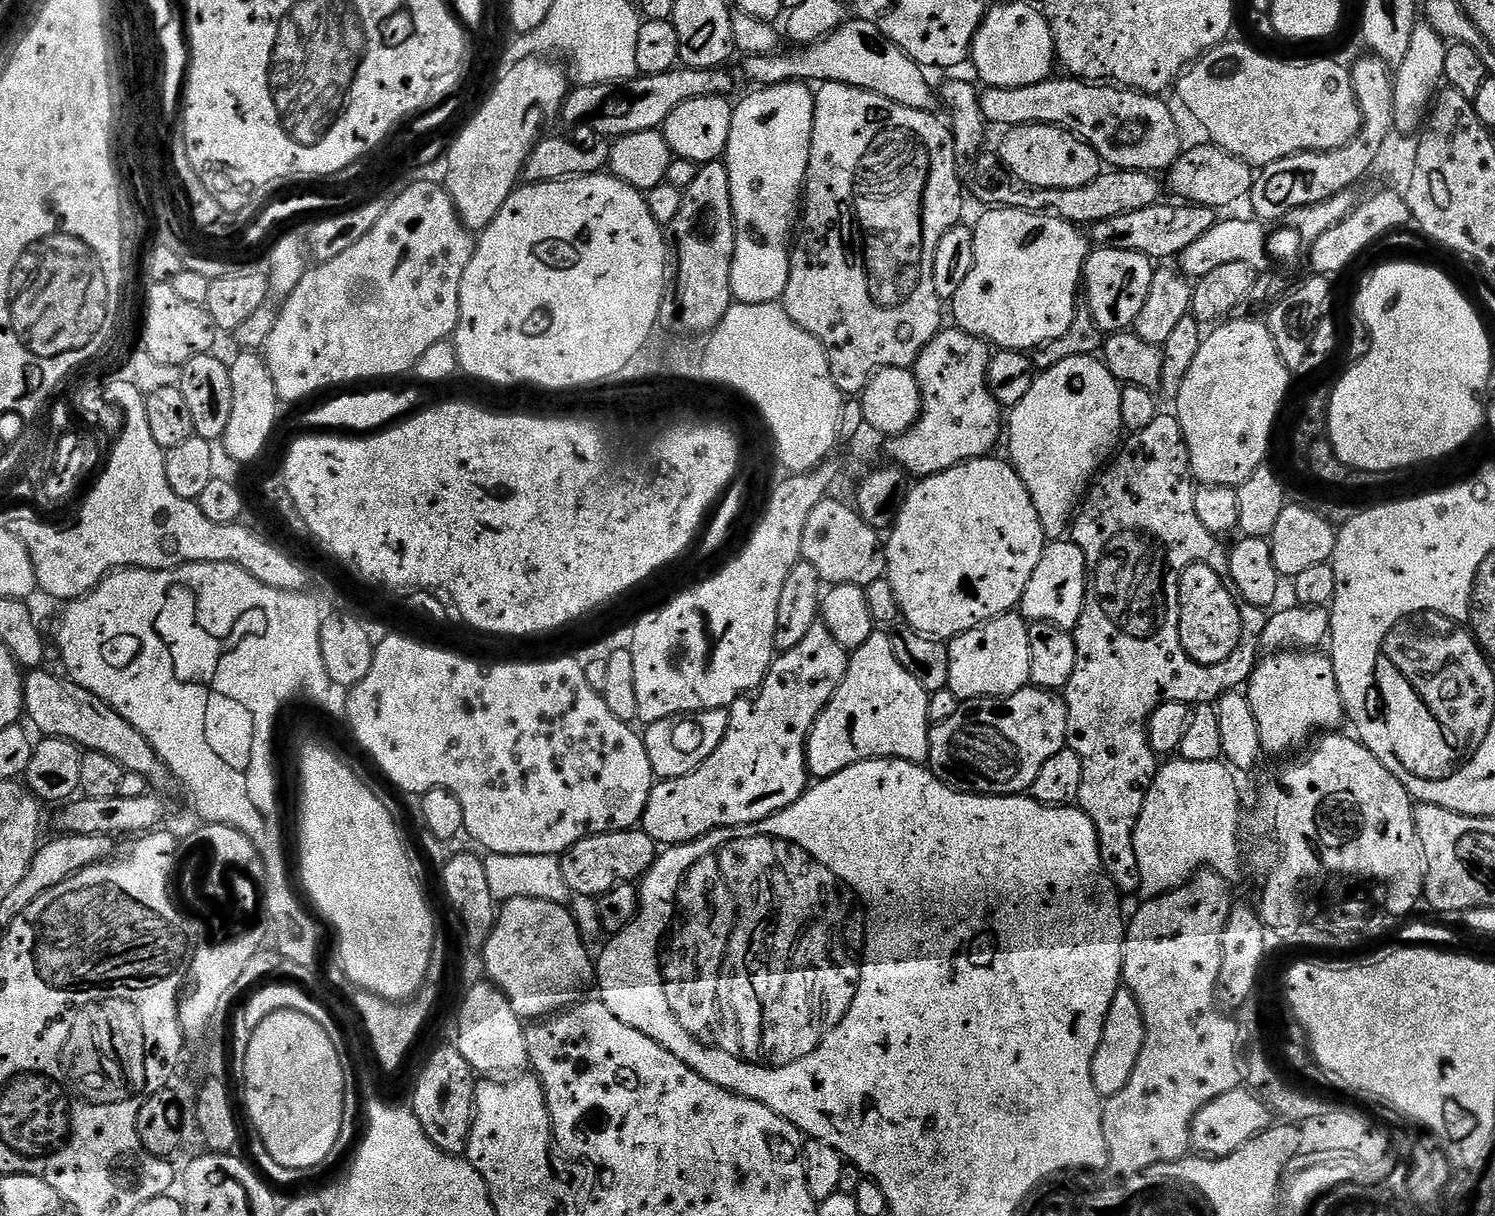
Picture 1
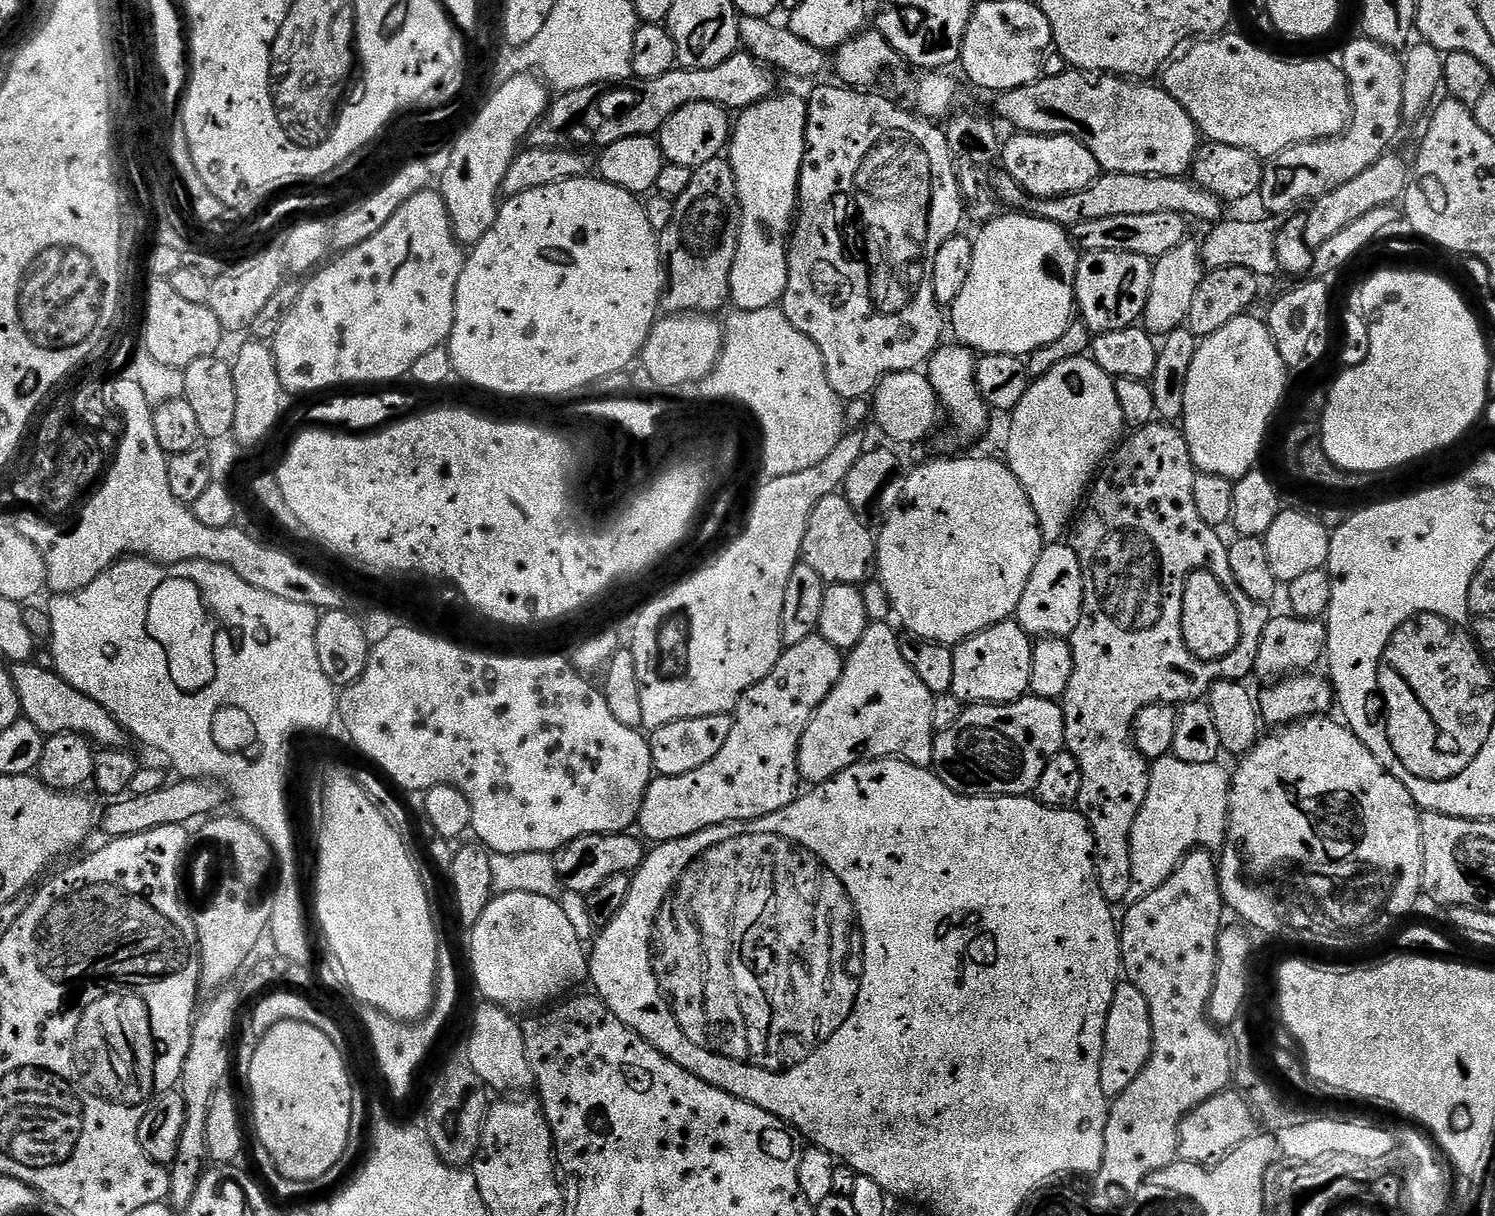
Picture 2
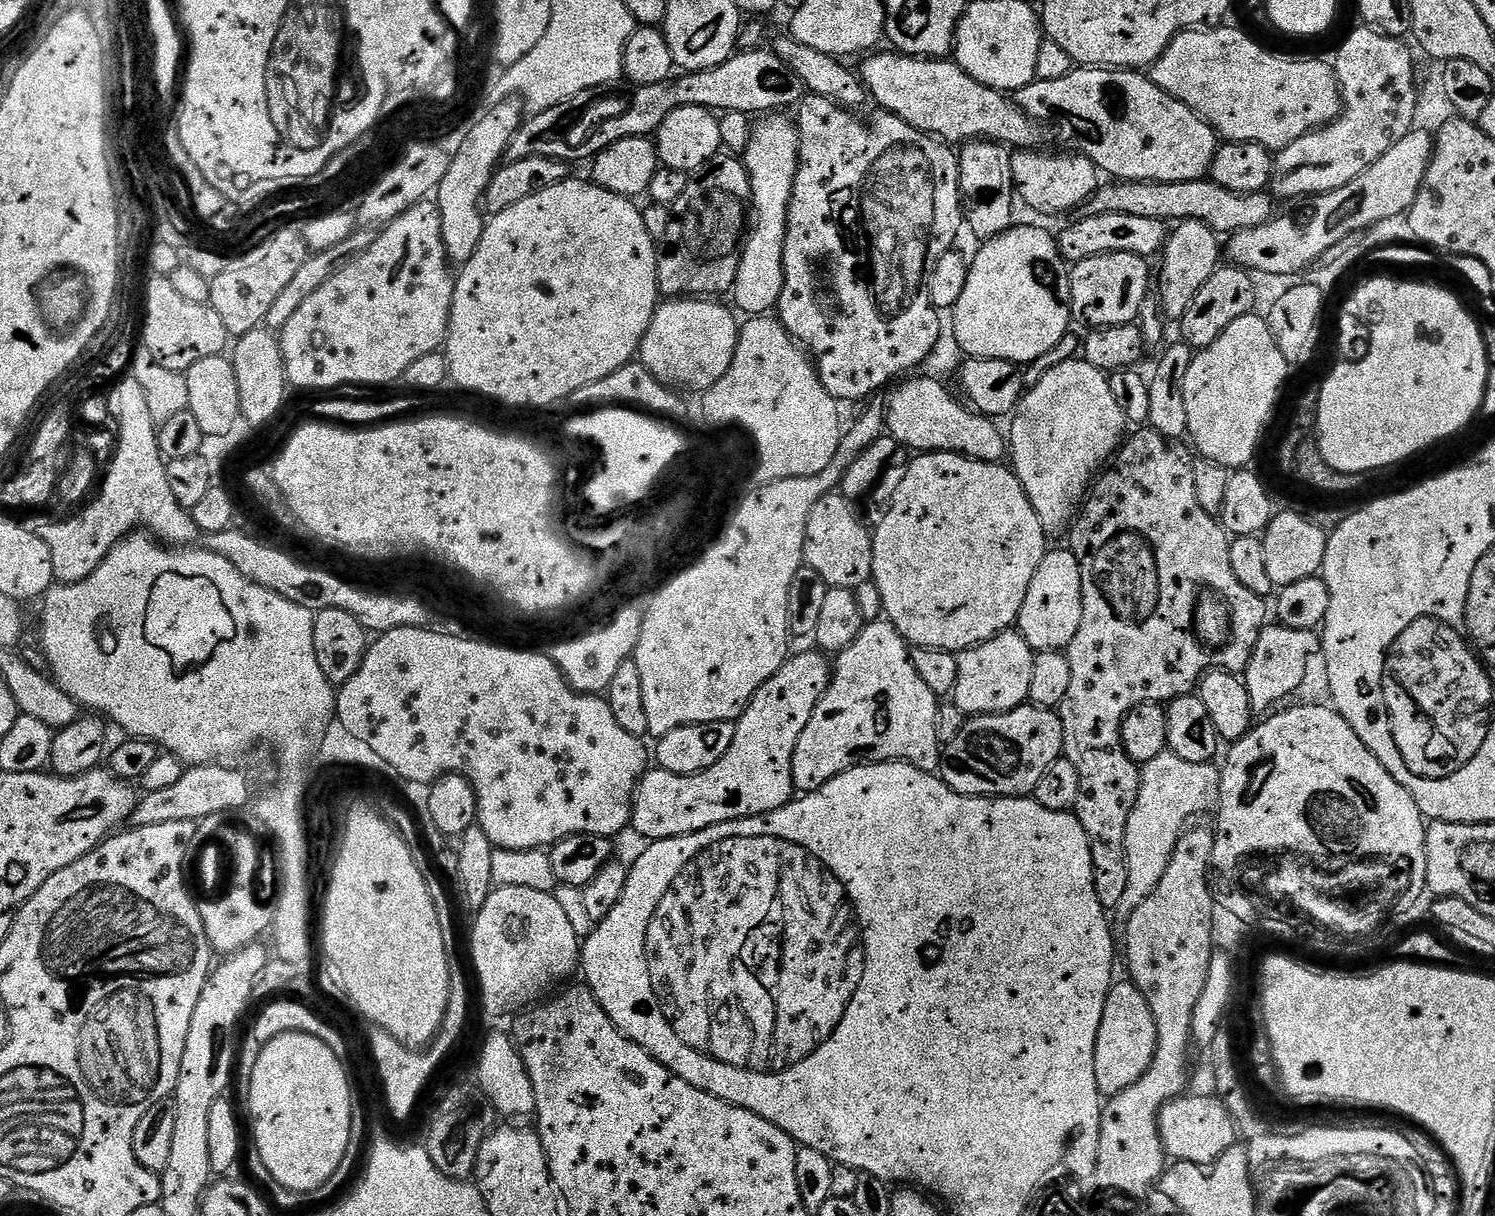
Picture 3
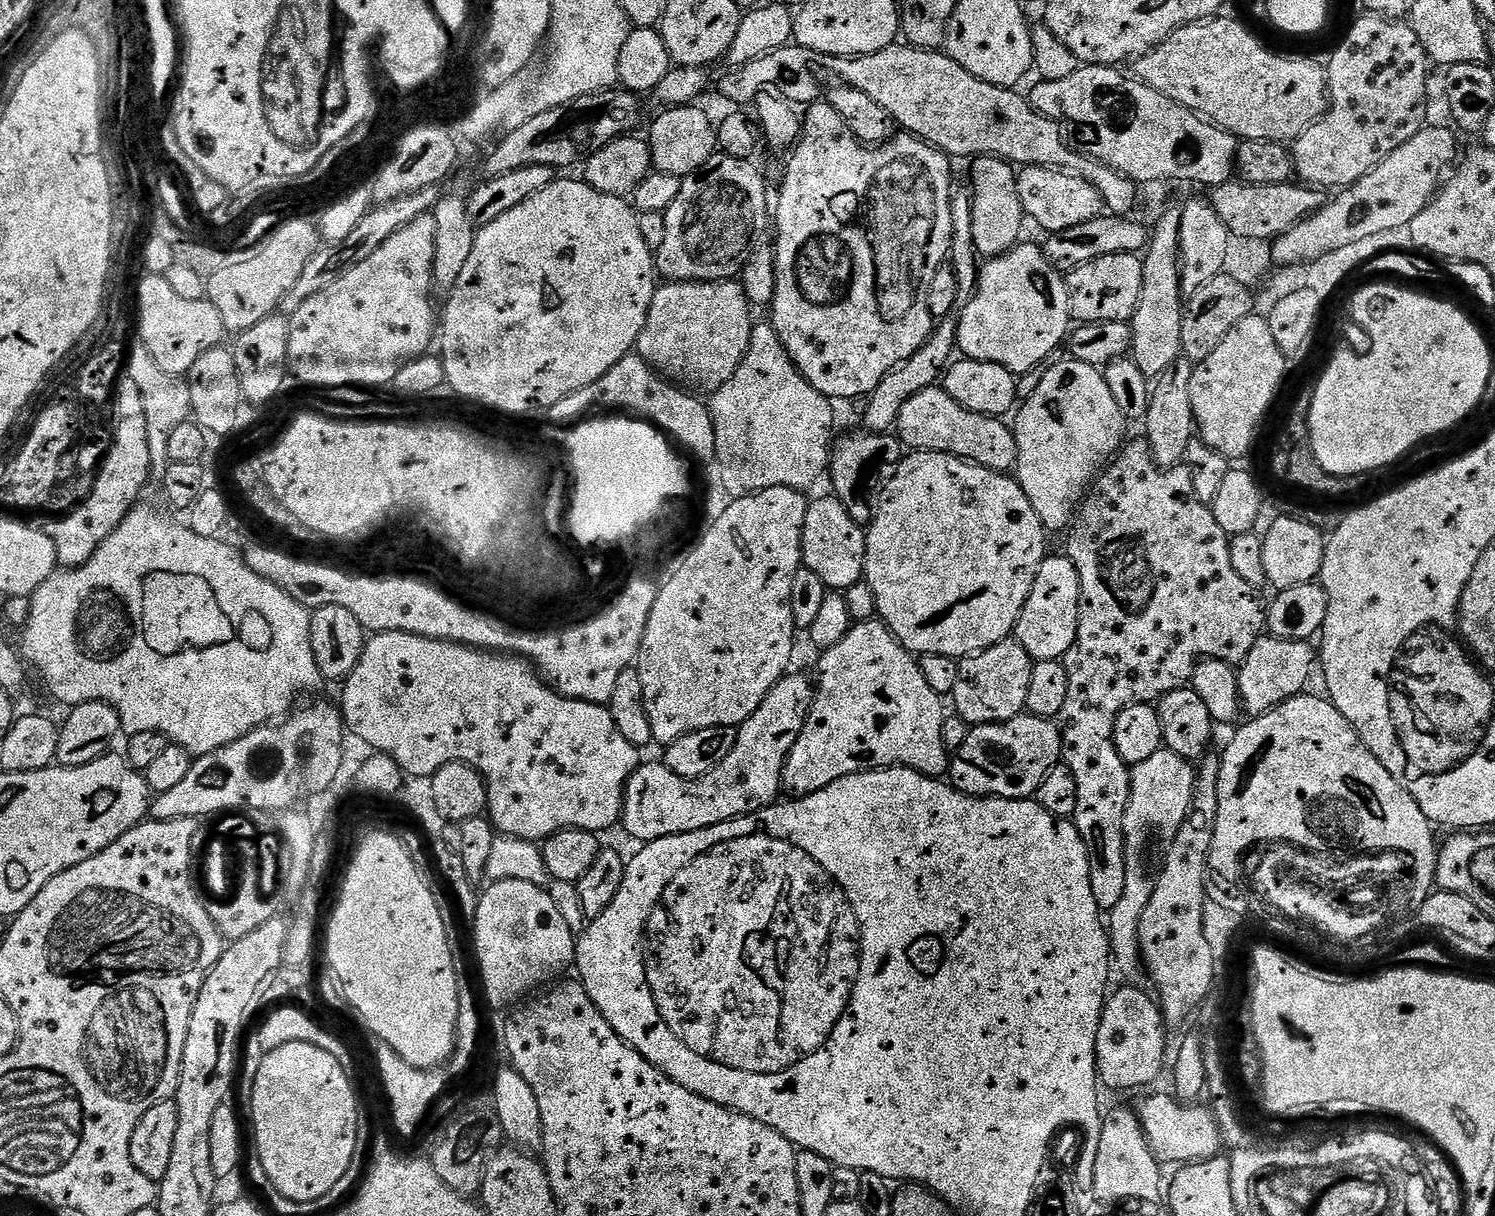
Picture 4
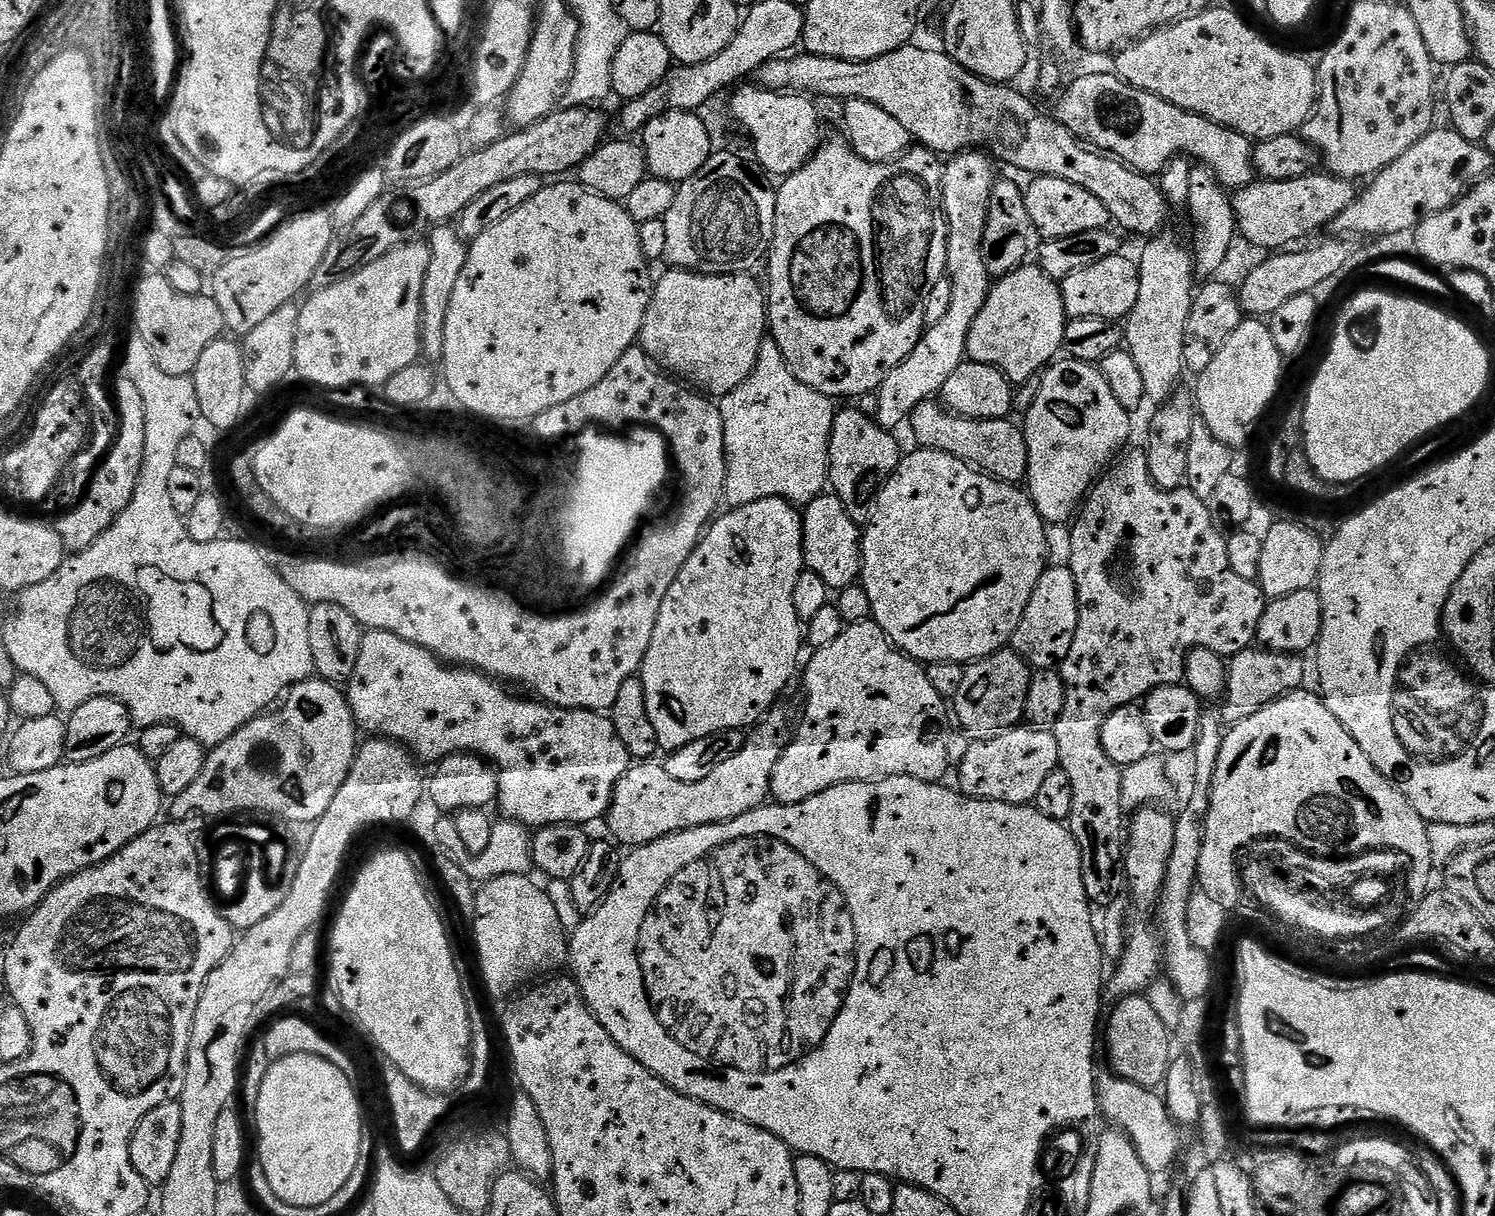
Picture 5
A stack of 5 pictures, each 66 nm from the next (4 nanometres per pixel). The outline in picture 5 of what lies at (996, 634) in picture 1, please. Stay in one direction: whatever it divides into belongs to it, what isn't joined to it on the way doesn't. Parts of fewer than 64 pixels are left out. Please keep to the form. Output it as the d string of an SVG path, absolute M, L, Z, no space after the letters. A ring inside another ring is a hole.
M1011 650L973 660L965 667L962 686L954 701L954 716L960 719L959 727L972 734L995 734L1017 727L1024 720L1026 694L1030 690L1032 674L1029 664Z

